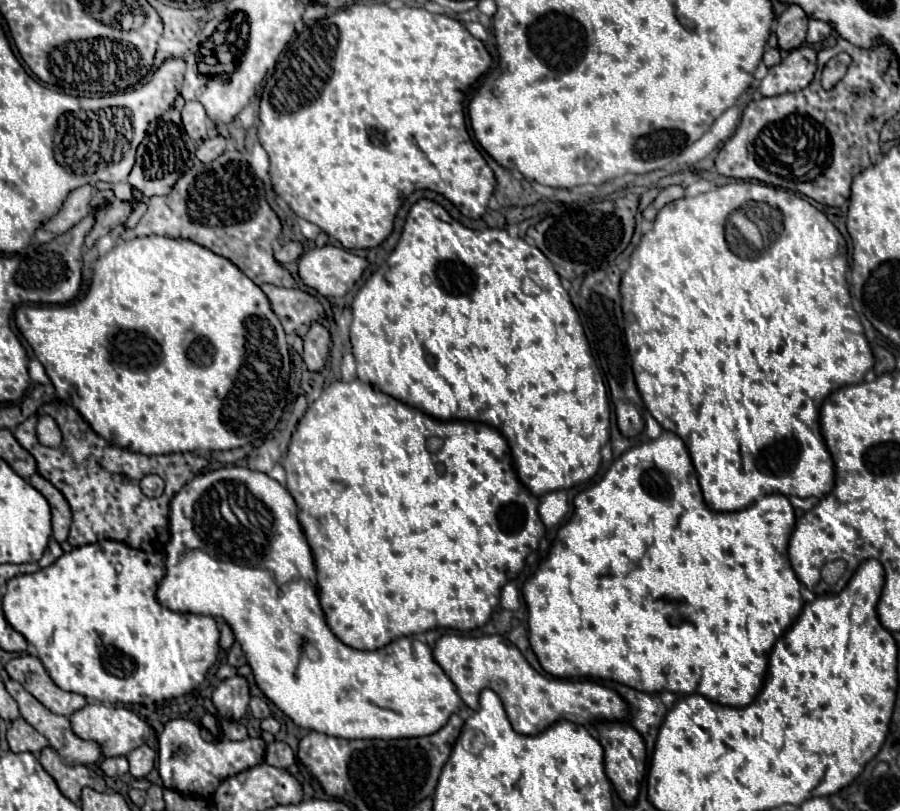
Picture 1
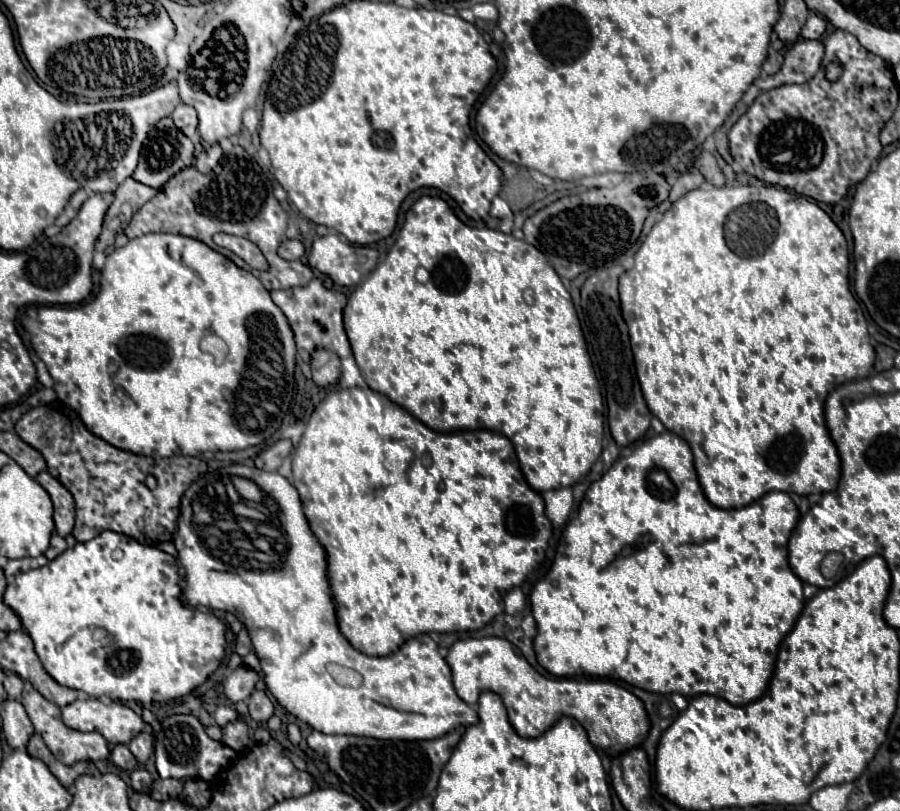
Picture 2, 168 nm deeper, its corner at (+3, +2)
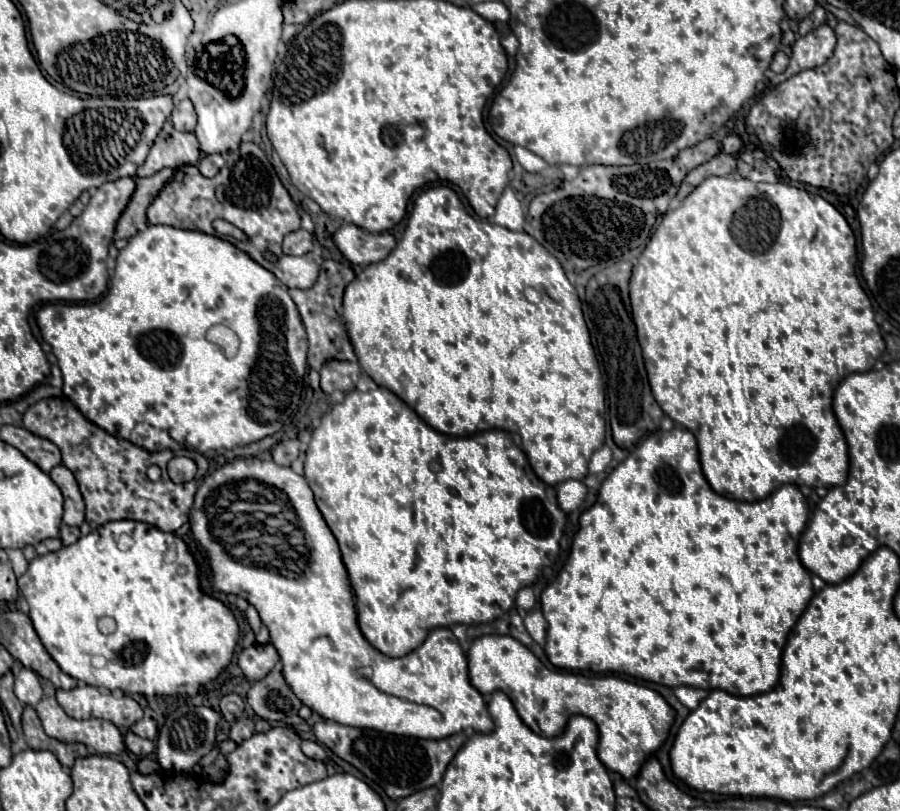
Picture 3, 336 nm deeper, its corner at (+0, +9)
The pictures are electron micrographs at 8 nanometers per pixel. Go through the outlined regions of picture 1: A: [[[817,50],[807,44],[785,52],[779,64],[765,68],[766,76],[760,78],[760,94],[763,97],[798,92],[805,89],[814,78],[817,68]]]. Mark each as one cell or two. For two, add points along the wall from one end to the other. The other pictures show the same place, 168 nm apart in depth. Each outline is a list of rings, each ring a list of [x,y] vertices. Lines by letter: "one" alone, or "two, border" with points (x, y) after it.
A: one

